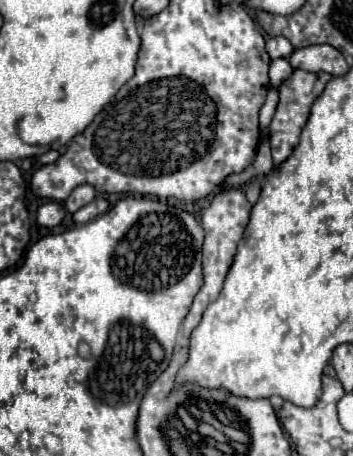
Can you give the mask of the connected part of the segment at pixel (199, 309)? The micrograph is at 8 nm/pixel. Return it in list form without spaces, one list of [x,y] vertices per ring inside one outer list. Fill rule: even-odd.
[[[221,188],[214,201],[210,203],[210,207],[206,207],[200,215],[200,221],[202,221],[202,227],[204,227],[204,249],[202,249],[202,271],[204,271],[204,283],[200,287],[200,291],[196,293],[194,297],[194,303],[190,307],[190,313],[186,315],[184,319],[184,335],[188,337],[190,331],[194,327],[198,327],[200,319],[202,319],[202,313],[204,309],[218,297],[220,289],[222,289],[222,283],[224,283],[224,277],[232,265],[232,257],[236,253],[236,245],[238,241],[242,239],[242,233],[244,233],[244,227],[248,223],[248,217],[250,217],[250,210],[252,205],[246,199],[244,190],[242,188]]]

